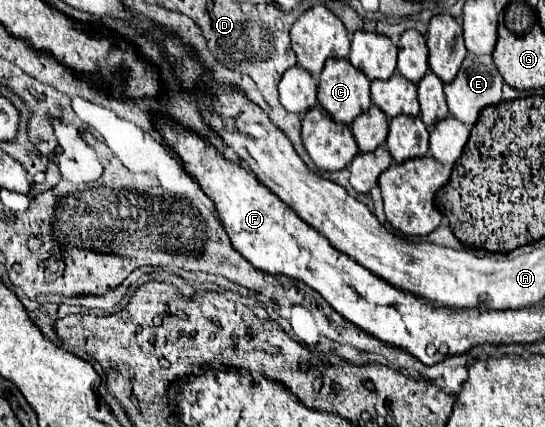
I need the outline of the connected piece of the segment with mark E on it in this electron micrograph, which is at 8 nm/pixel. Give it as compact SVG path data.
M467 54L467 58L463 60L461 70L457 72L455 80L445 84L445 96L447 96L447 104L449 104L449 112L461 120L465 126L473 126L479 118L479 112L485 106L491 104L499 104L501 100L501 86L503 86L503 78L497 72L491 56L475 56L475 54Z

